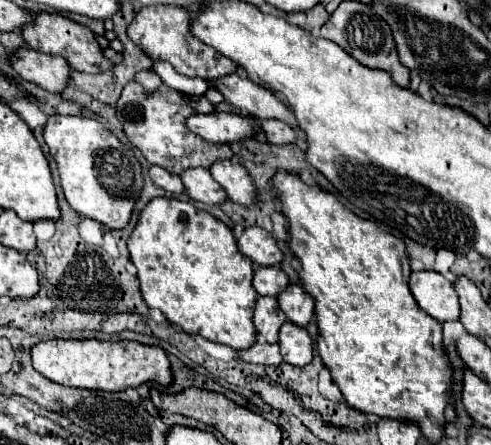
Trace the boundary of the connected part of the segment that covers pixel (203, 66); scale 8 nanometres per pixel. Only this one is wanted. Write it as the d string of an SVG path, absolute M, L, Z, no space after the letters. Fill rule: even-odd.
M151 5L151 7L143 7L135 15L135 19L133 19L131 27L129 27L129 37L147 55L151 55L153 59L169 61L175 67L175 71L179 71L183 75L197 77L197 71L199 71L199 75L205 75L201 79L211 81L211 79L219 79L219 77L235 73L237 71L237 63L233 63L233 69L231 69L231 61L227 57L217 53L213 47L209 47L205 43L199 43L199 39L191 35L191 29L189 29L191 21L193 21L193 13L187 11L185 7L179 7L179 5ZM199 47L201 47L201 57L199 57Z

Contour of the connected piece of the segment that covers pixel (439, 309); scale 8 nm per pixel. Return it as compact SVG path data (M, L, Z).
M413 271L409 287L417 305L433 319L441 323L459 319L457 291L453 283L437 271Z

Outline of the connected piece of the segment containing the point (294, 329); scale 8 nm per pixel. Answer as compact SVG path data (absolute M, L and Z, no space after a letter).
M287 321L281 327L281 339L279 339L279 347L281 347L281 355L287 363L291 365L309 365L313 359L313 339L309 337L307 329Z

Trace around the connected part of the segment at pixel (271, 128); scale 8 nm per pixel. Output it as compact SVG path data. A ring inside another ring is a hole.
M263 119L261 127L269 139L269 143L273 145L295 145L297 143L297 133L285 125L283 121L275 121L275 119Z

